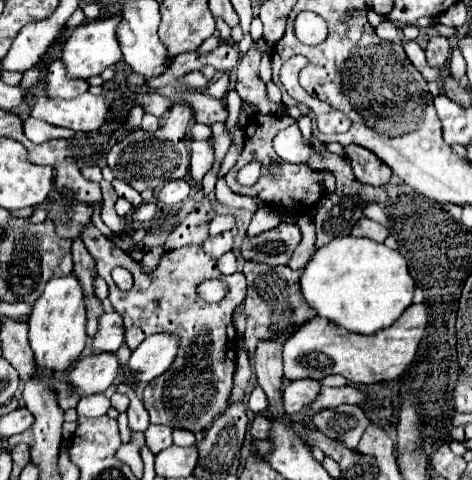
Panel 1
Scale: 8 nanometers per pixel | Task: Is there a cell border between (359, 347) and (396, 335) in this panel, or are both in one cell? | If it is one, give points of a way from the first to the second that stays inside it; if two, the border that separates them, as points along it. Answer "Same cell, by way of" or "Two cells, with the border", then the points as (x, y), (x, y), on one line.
Same cell, by way of (379, 340)

